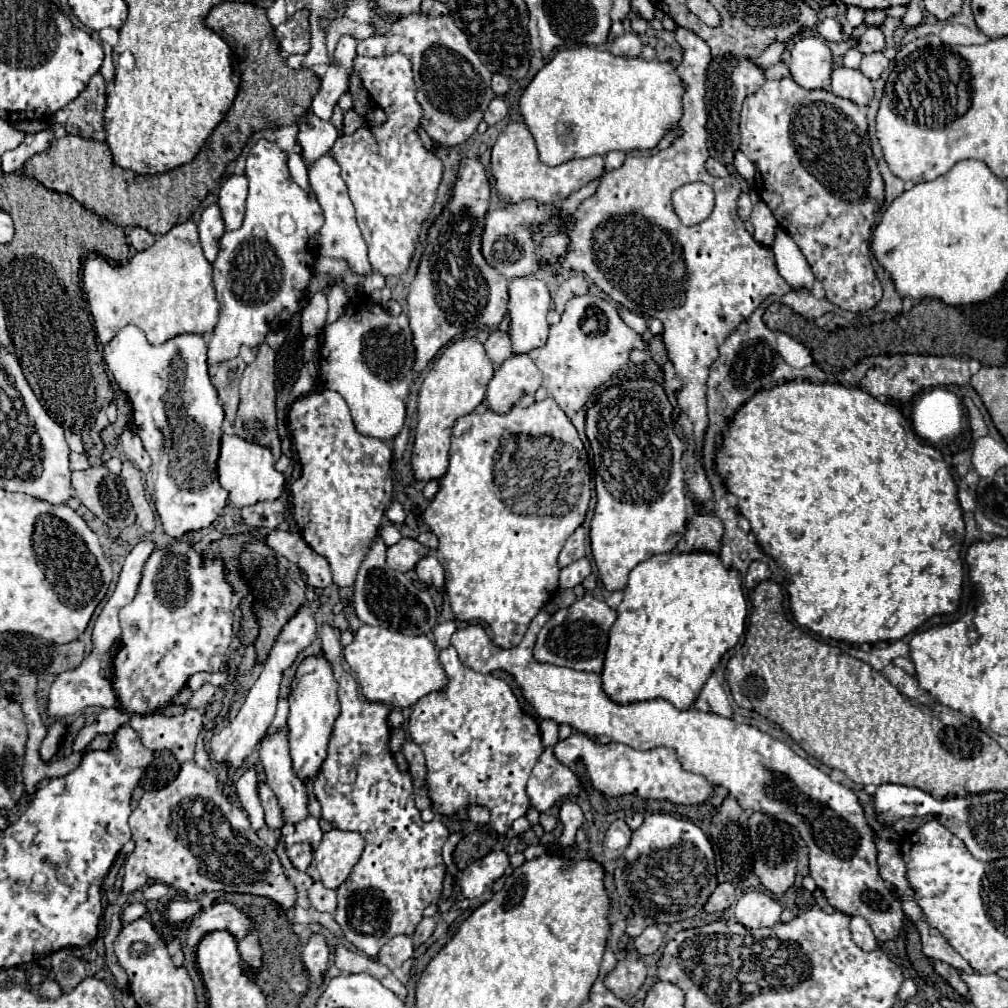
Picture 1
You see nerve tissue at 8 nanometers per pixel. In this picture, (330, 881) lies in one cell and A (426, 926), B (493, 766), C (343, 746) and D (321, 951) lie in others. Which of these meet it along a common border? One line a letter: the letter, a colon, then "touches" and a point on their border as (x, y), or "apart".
A: apart
B: apart
C: touches (358, 858)
D: apart

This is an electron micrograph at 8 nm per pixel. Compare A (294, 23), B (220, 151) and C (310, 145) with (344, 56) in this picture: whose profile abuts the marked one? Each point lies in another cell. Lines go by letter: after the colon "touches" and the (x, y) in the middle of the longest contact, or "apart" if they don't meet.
A: apart
B: touches (315, 95)
C: touches (319, 117)

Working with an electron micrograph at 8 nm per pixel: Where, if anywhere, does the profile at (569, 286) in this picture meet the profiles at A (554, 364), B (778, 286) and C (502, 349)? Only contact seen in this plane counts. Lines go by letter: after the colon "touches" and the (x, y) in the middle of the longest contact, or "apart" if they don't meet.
A: touches (570, 298)
B: touches (585, 278)
C: apart

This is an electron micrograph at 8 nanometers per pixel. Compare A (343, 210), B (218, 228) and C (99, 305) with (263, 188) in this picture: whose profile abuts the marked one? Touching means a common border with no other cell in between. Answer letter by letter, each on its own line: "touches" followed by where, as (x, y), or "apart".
A: touches (322, 224)
B: touches (218, 246)
C: touches (216, 299)

